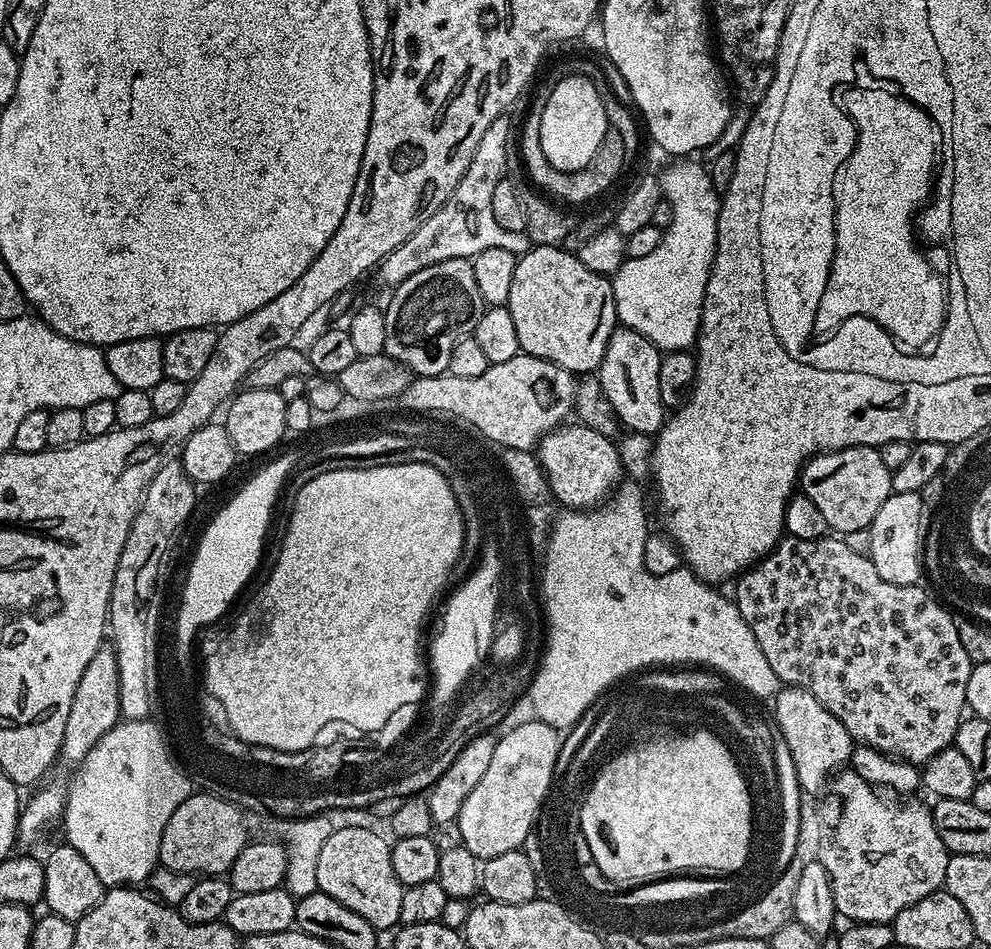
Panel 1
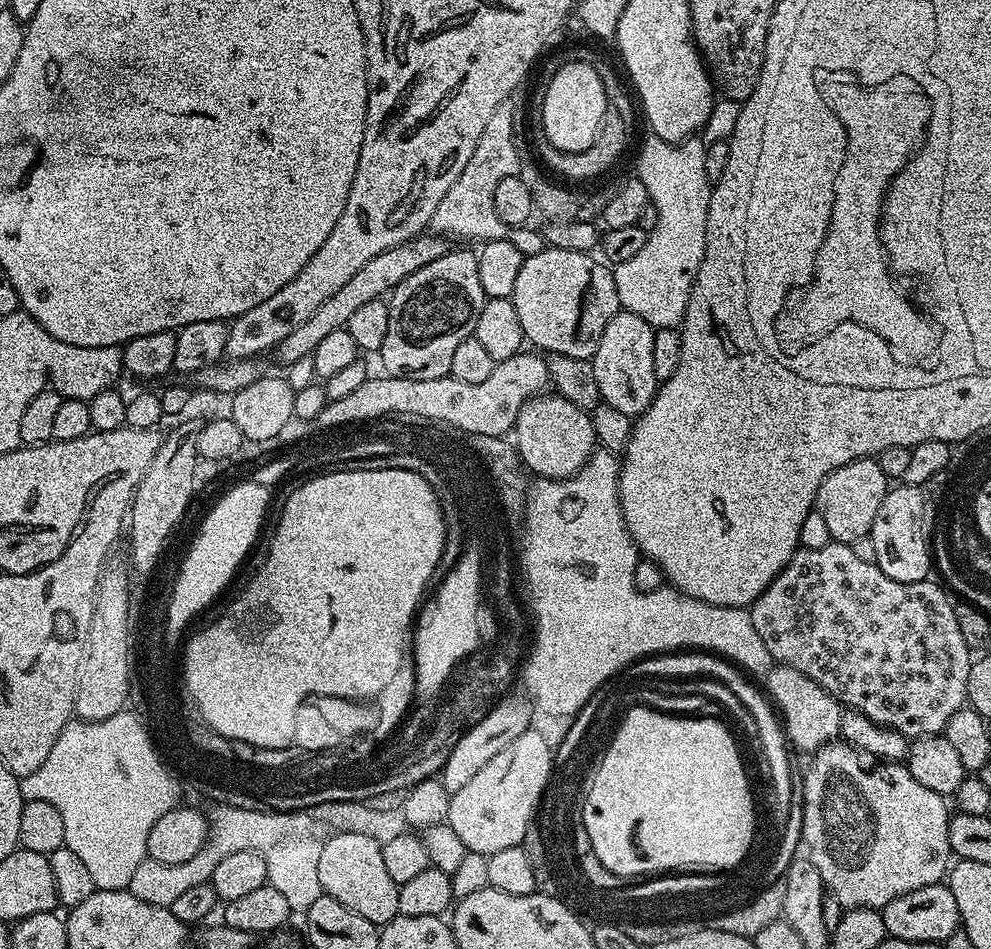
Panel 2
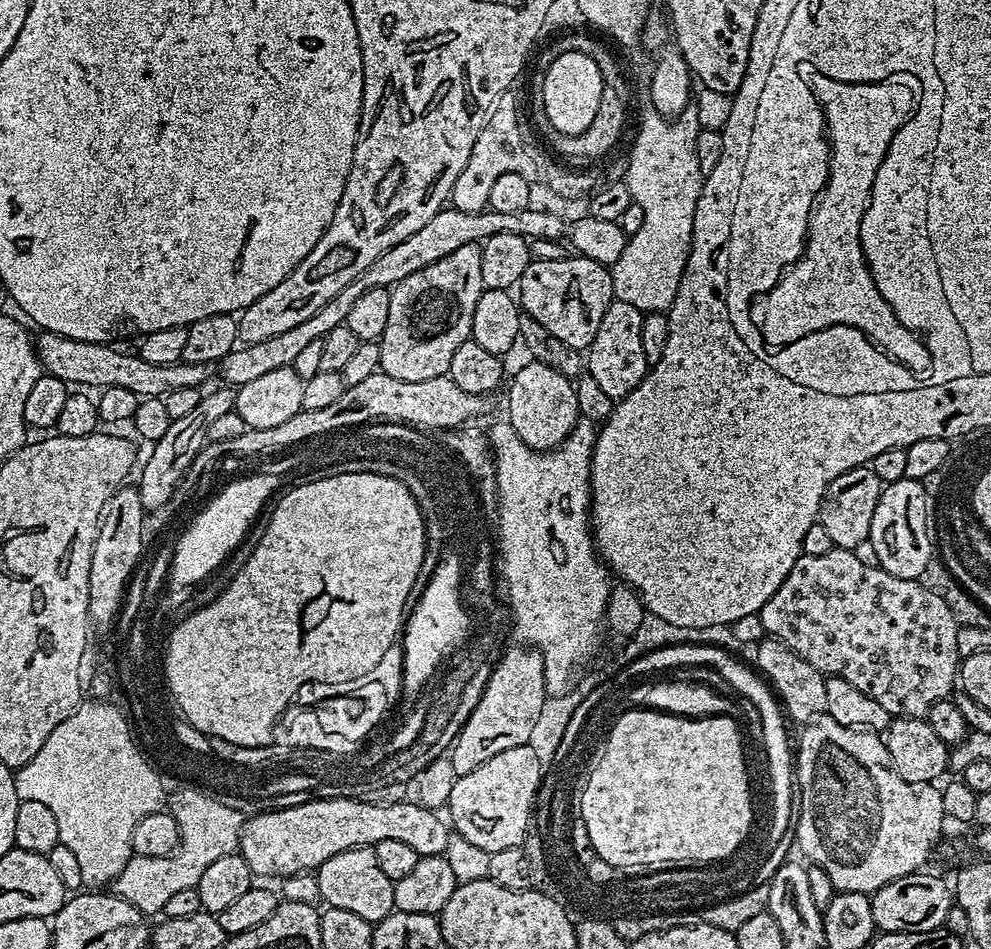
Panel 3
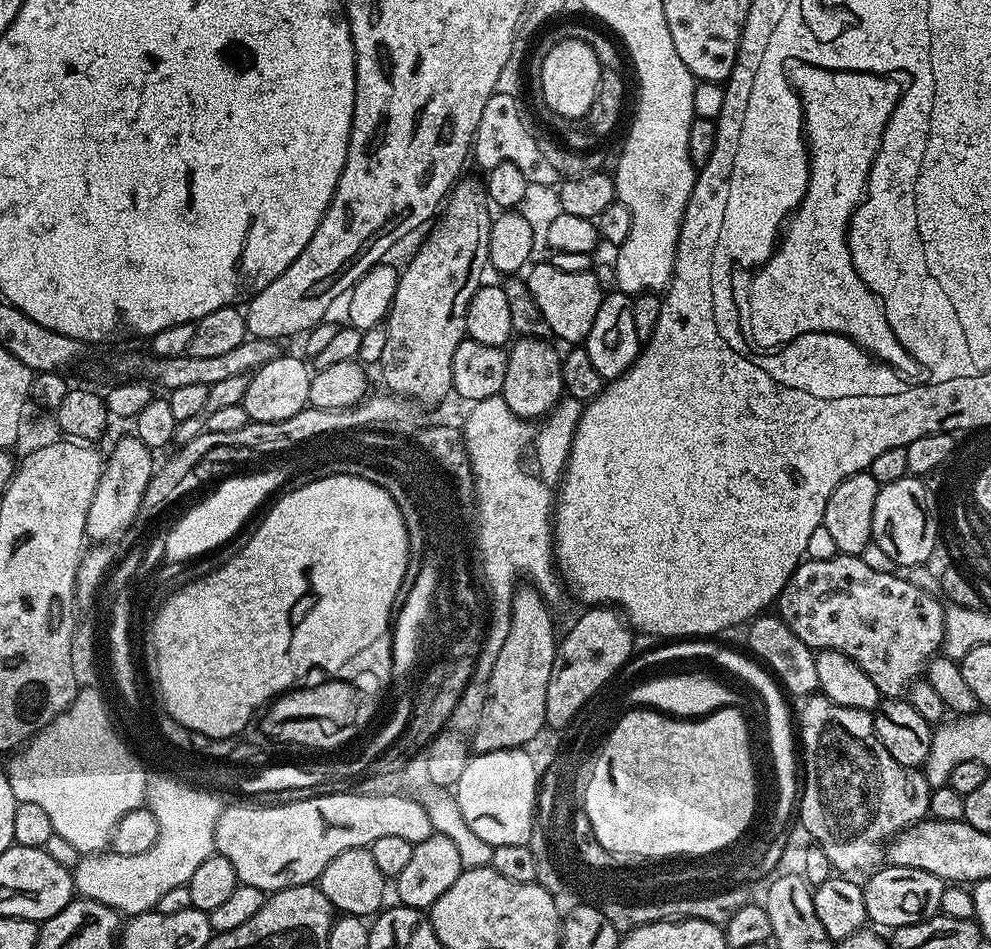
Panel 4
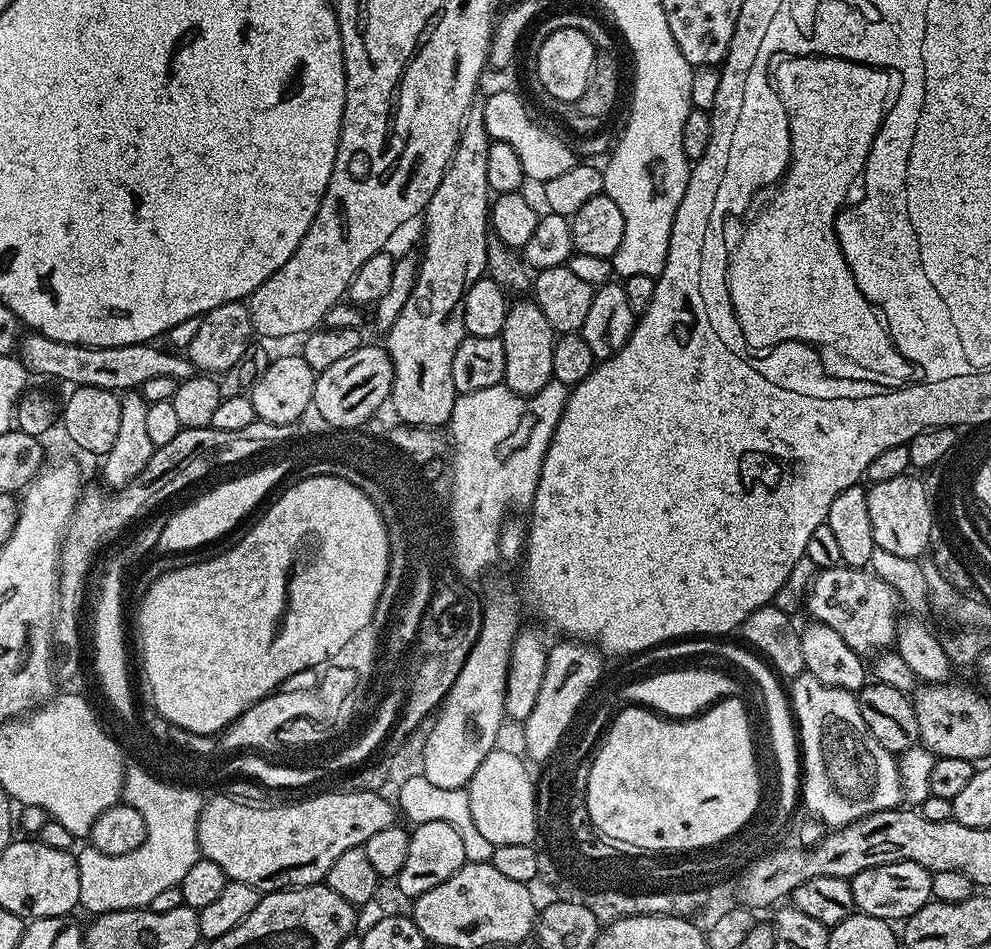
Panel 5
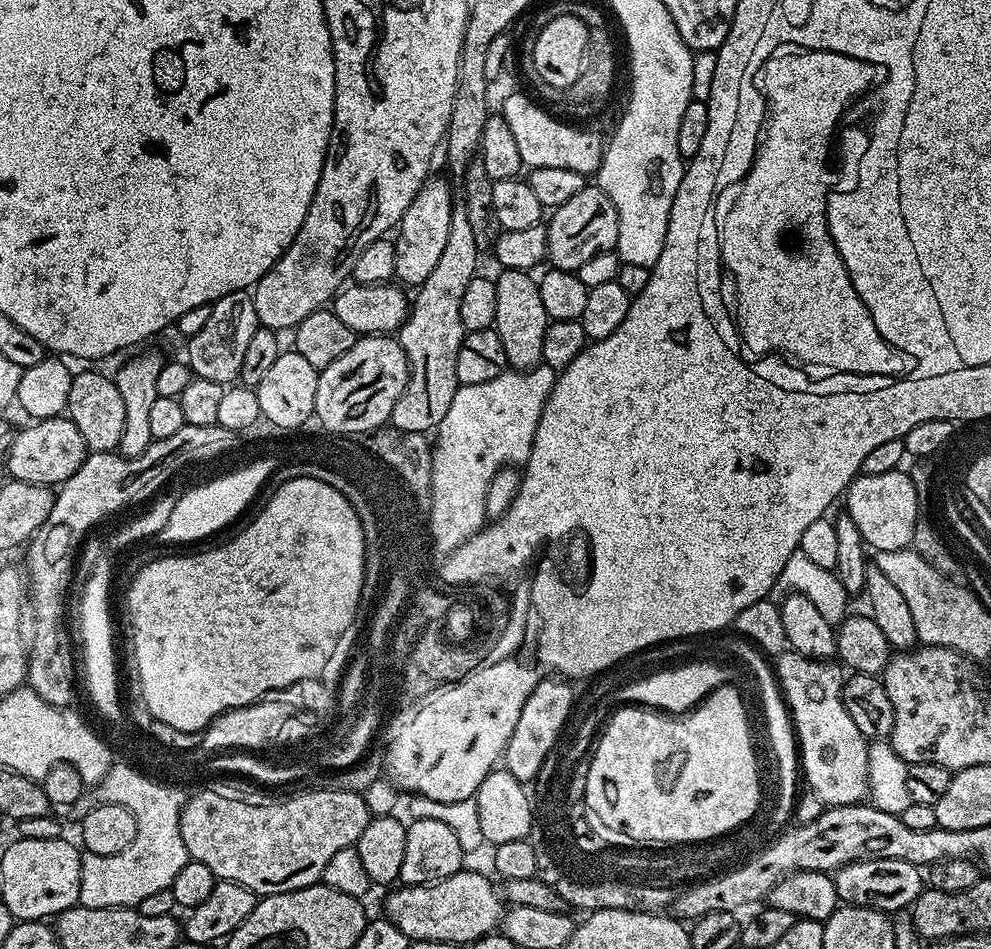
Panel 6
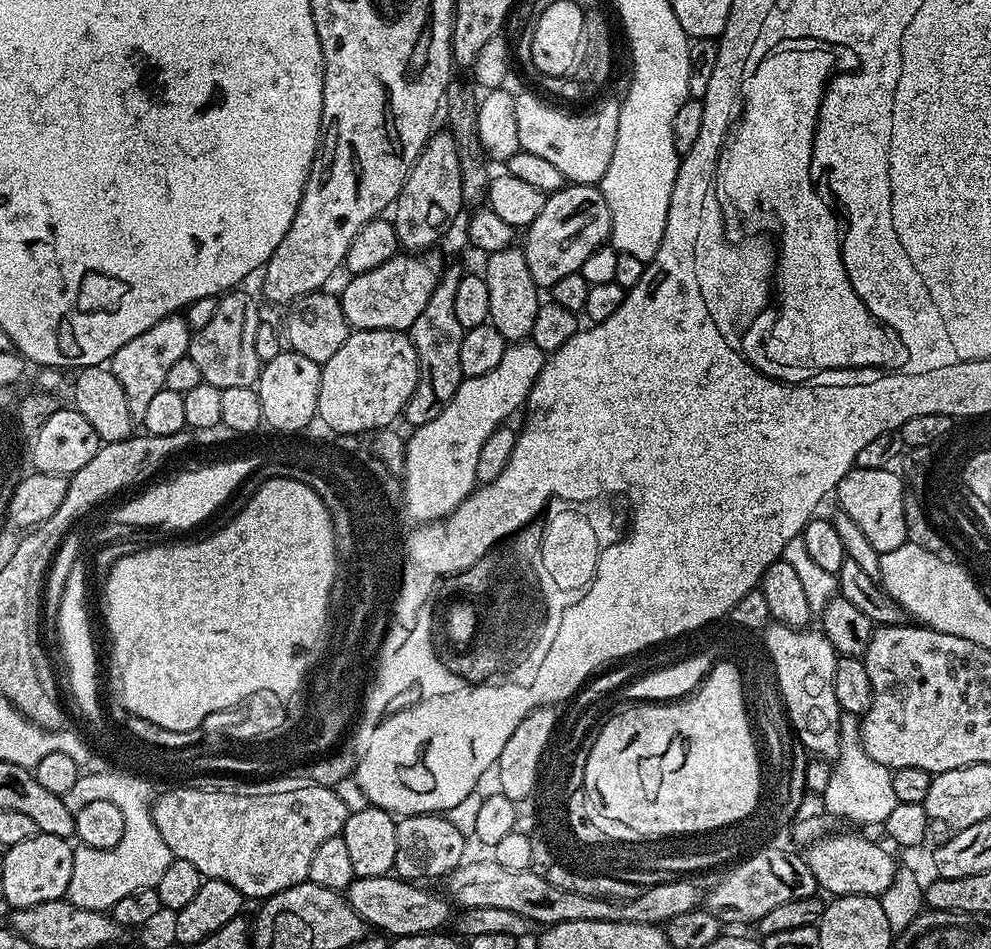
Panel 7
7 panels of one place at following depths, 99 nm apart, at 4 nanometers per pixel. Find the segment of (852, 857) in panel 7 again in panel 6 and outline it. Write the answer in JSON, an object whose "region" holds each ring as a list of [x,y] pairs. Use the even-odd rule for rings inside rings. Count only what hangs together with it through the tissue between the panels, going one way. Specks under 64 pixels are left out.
{"region":[[[886,857],[851,861],[835,870],[832,881],[841,902],[873,908],[885,914],[911,909],[912,903],[920,897],[926,884],[925,877],[917,865]]]}

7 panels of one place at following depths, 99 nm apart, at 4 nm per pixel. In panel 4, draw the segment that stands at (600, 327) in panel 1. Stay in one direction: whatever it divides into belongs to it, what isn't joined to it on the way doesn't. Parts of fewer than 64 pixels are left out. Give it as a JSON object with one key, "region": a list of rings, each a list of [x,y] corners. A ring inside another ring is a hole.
{"region":[[[550,262],[535,264],[527,269],[526,281],[534,302],[538,302],[538,310],[542,310],[542,318],[546,318],[557,341],[565,340],[568,346],[579,345],[590,334],[590,326],[594,326],[598,306],[602,306],[606,295],[605,289],[600,289],[600,280],[595,276],[595,271],[571,272],[558,270],[558,266]]]}

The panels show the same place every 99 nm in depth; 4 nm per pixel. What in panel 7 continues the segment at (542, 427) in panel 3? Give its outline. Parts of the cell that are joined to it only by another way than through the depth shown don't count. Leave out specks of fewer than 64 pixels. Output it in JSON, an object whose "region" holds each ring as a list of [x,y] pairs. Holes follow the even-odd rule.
{"region":[[[519,247],[504,248],[501,252],[487,253],[482,269],[486,290],[490,290],[489,321],[509,342],[526,340],[534,330],[534,318],[542,303],[541,289],[537,288],[534,278],[530,278],[530,269],[523,251]]]}

